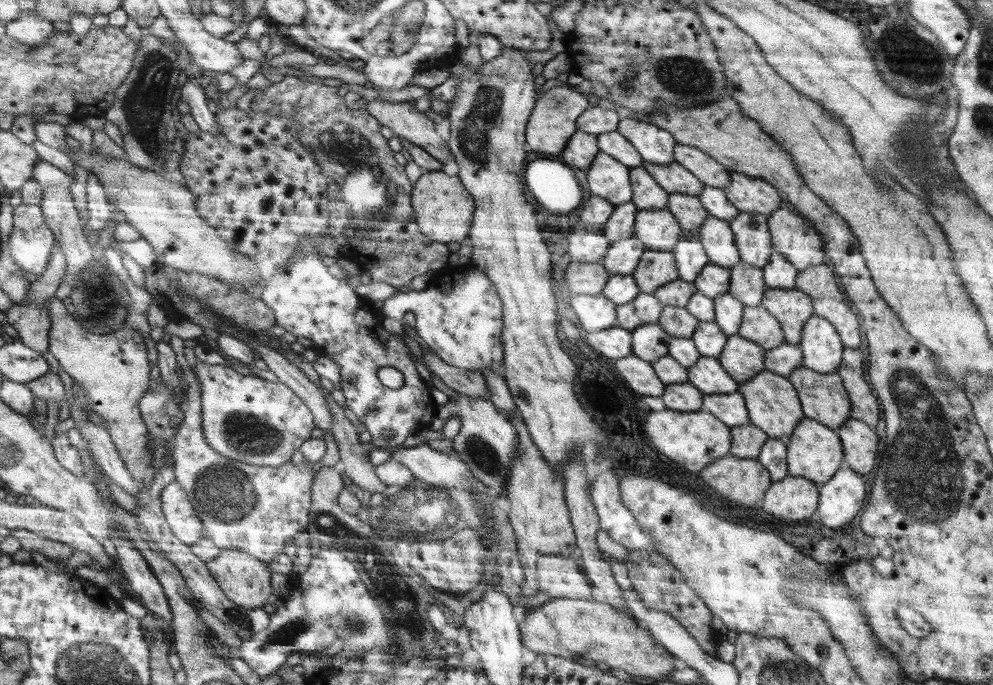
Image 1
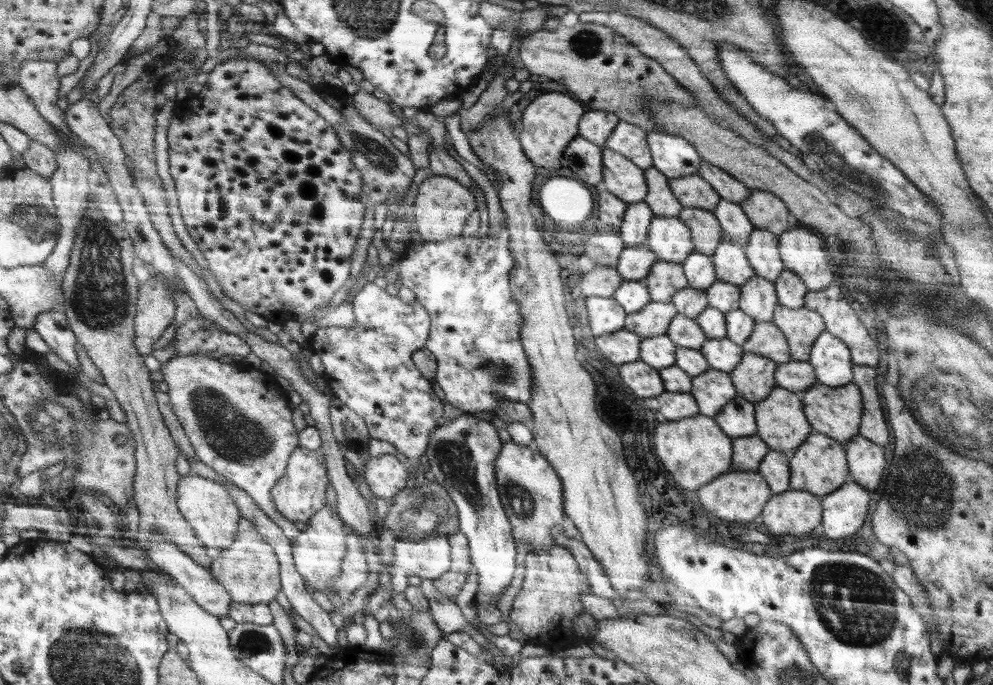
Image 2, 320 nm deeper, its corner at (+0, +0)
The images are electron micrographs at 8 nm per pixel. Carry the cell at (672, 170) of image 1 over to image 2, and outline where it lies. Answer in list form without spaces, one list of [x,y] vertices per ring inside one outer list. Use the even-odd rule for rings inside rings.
[[[698,174],[669,179],[669,185],[683,207],[700,208],[712,213],[722,199],[712,185]]]

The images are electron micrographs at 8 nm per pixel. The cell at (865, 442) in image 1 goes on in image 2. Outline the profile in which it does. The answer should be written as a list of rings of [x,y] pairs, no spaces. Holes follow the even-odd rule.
[[[858,434],[847,443],[849,448],[850,476],[854,477],[853,482],[870,488],[874,492],[880,484],[882,472],[884,472],[884,447],[876,446],[874,441]]]

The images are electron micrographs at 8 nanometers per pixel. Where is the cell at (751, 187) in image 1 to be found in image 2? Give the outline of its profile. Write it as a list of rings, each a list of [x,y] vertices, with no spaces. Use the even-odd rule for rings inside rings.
[[[751,190],[750,196],[740,205],[757,229],[766,229],[778,236],[790,229],[789,208],[772,192]]]

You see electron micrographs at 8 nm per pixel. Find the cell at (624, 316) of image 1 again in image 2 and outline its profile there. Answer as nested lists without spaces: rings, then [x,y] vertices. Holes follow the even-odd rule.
[[[651,301],[642,310],[626,314],[624,329],[635,332],[641,338],[666,334],[670,321],[676,317],[671,302]]]

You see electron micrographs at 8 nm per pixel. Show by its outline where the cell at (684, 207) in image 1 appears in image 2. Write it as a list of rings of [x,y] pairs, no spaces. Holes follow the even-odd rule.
[[[683,207],[678,216],[692,229],[693,245],[696,251],[712,257],[722,241],[723,230],[715,214],[700,208]]]

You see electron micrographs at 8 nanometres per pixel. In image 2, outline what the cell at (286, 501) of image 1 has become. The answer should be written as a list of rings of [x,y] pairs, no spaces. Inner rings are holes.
[[[302,447],[297,448],[291,455],[287,470],[283,478],[273,487],[271,496],[280,514],[302,526],[325,505],[326,486],[328,486],[327,466],[323,454]]]

